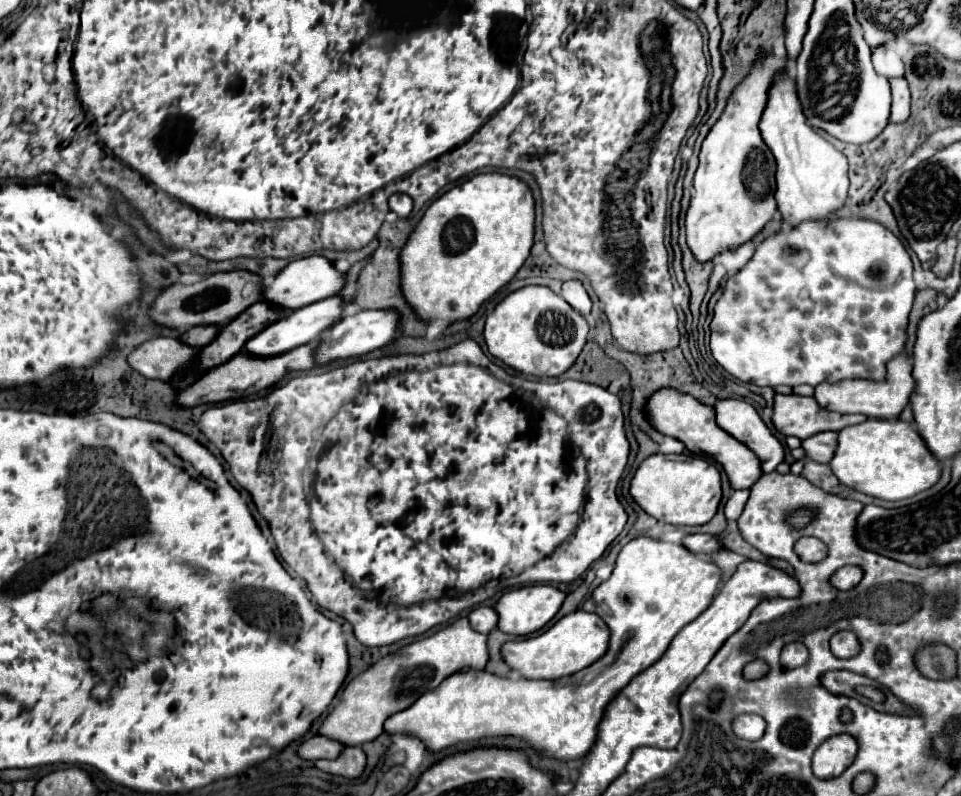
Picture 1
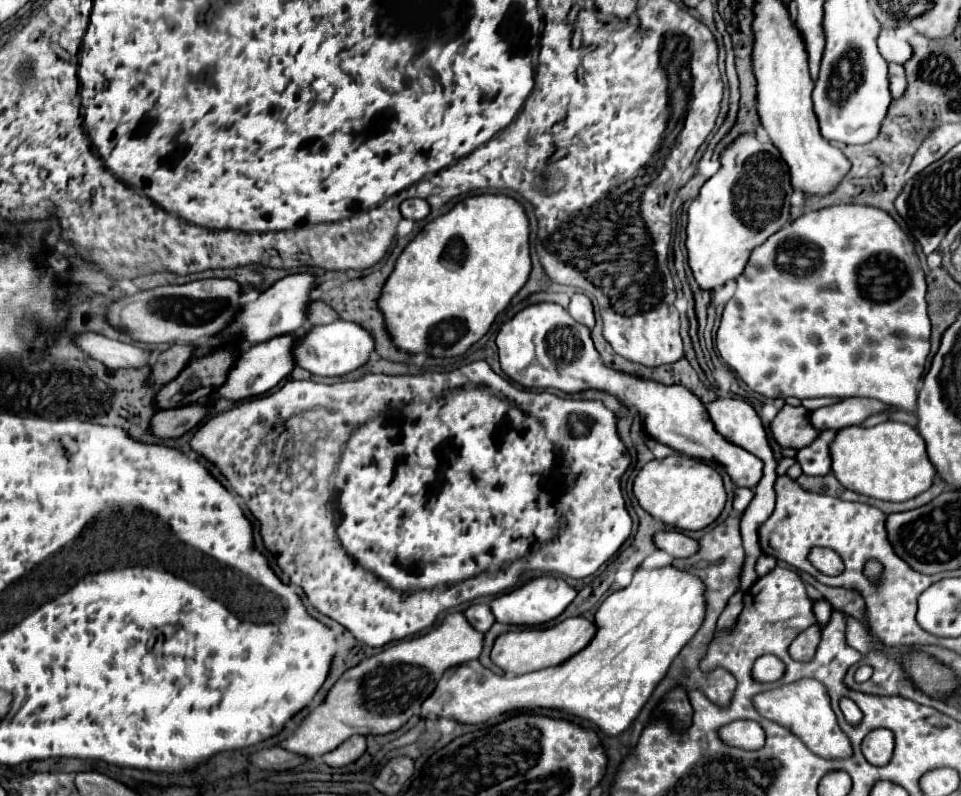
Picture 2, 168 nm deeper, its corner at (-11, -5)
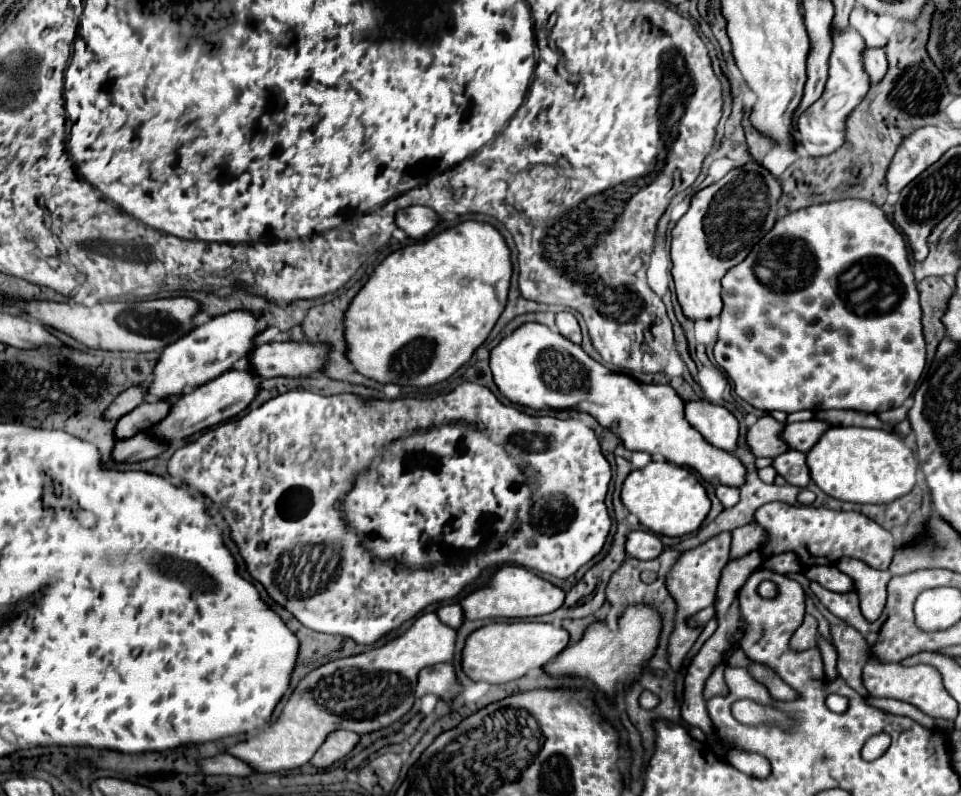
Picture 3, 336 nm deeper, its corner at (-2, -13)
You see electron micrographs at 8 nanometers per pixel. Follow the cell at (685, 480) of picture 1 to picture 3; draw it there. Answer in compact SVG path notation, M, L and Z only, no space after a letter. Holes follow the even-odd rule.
M651 461L647 467L631 471L621 489L621 501L643 527L657 535L669 537L693 533L699 529L711 509L711 501L697 477L689 469L671 465L667 461Z

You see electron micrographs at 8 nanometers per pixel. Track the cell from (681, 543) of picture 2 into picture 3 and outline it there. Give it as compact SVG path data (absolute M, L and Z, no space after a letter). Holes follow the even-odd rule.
M631 531L627 533L625 551L629 557L645 561L645 559L655 559L659 553L663 553L663 545L649 531Z

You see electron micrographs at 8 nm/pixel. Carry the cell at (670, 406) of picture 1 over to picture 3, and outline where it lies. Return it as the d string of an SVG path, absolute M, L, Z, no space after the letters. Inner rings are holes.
M525 323L491 351L491 371L499 391L517 405L531 409L575 409L589 413L599 425L619 435L625 449L663 455L665 461L695 469L711 485L743 485L745 467L723 449L713 447L691 429L685 419L685 403L669 385L645 385L623 373L609 373L579 345L571 345L559 333L541 323Z

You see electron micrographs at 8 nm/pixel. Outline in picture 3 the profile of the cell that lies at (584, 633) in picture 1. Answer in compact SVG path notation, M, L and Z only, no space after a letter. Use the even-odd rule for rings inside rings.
M493 621L485 627L479 627L467 637L465 647L461 651L461 667L471 681L509 683L513 679L523 677L531 669L547 665L567 647L567 641L569 633L557 625L537 621Z

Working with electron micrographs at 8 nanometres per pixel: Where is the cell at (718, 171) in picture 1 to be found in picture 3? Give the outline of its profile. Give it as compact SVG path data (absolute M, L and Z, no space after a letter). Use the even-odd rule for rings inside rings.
M733 169L719 183L701 189L693 197L689 211L679 219L679 223L671 231L671 273L675 281L677 301L687 319L711 319L721 313L721 279L731 267L741 263L749 255L753 245L773 227L779 197L779 181L765 169Z

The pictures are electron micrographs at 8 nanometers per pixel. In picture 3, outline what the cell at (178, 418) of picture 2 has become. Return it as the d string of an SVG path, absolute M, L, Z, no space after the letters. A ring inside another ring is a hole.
M139 433L127 441L117 441L111 451L111 457L115 463L139 463L143 459L157 457L165 449L167 443L159 443L147 433Z

